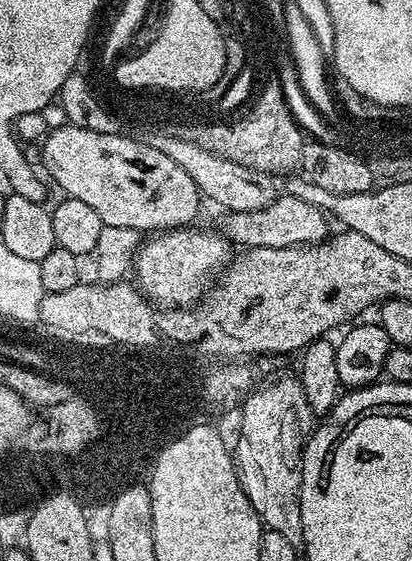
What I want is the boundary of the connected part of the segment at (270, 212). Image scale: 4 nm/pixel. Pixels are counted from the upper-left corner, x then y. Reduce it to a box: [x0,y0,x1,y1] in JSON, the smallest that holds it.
[219,194,329,248]

